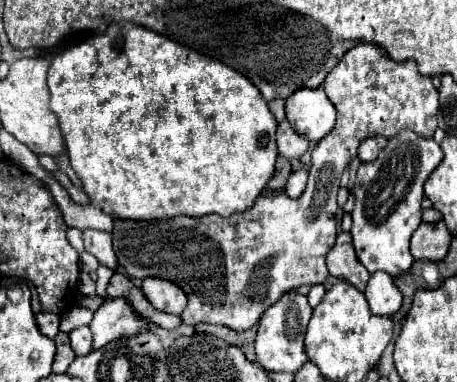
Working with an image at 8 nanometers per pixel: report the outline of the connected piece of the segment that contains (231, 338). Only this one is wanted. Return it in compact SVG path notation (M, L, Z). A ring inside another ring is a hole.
M202 324L202 326L196 326L198 330L206 332L206 334L212 334L216 338L222 338L226 340L228 344L232 346L240 346L246 354L246 358L250 362L256 362L256 354L254 354L254 338L256 338L256 326L246 330L246 332L234 332L230 328L224 328L224 326L210 326L210 324Z

